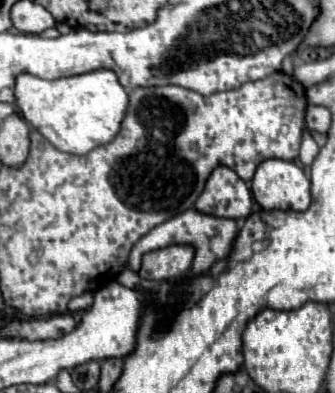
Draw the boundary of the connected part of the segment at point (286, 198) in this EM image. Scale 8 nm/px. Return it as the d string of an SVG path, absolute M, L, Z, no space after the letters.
M264 161L252 179L252 193L260 207L306 211L312 203L310 179L292 161Z

